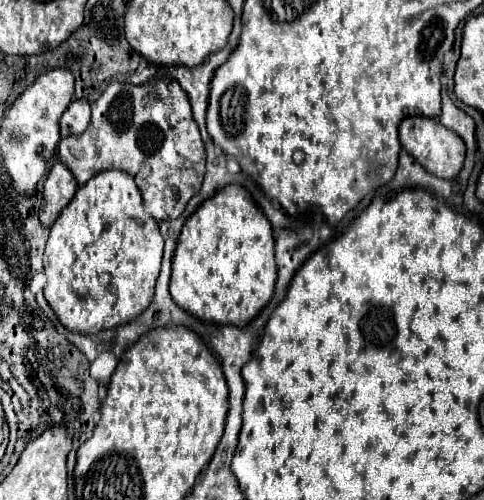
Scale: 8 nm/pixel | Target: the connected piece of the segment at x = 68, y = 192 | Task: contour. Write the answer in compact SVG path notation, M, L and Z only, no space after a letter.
M62 162L52 164L52 170L44 182L42 200L40 200L40 222L44 226L52 226L52 222L62 212L62 208L72 200L76 188L78 188L78 182L70 172L70 168L66 168L66 164Z

